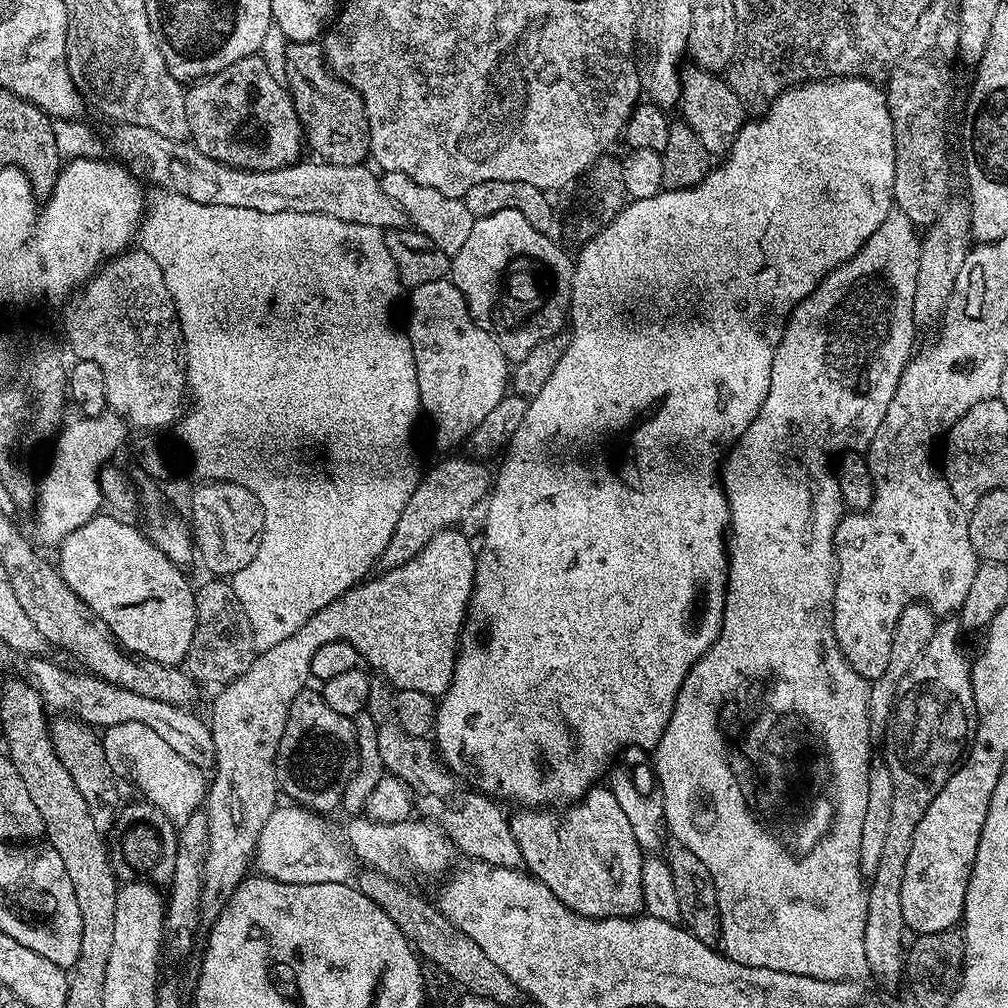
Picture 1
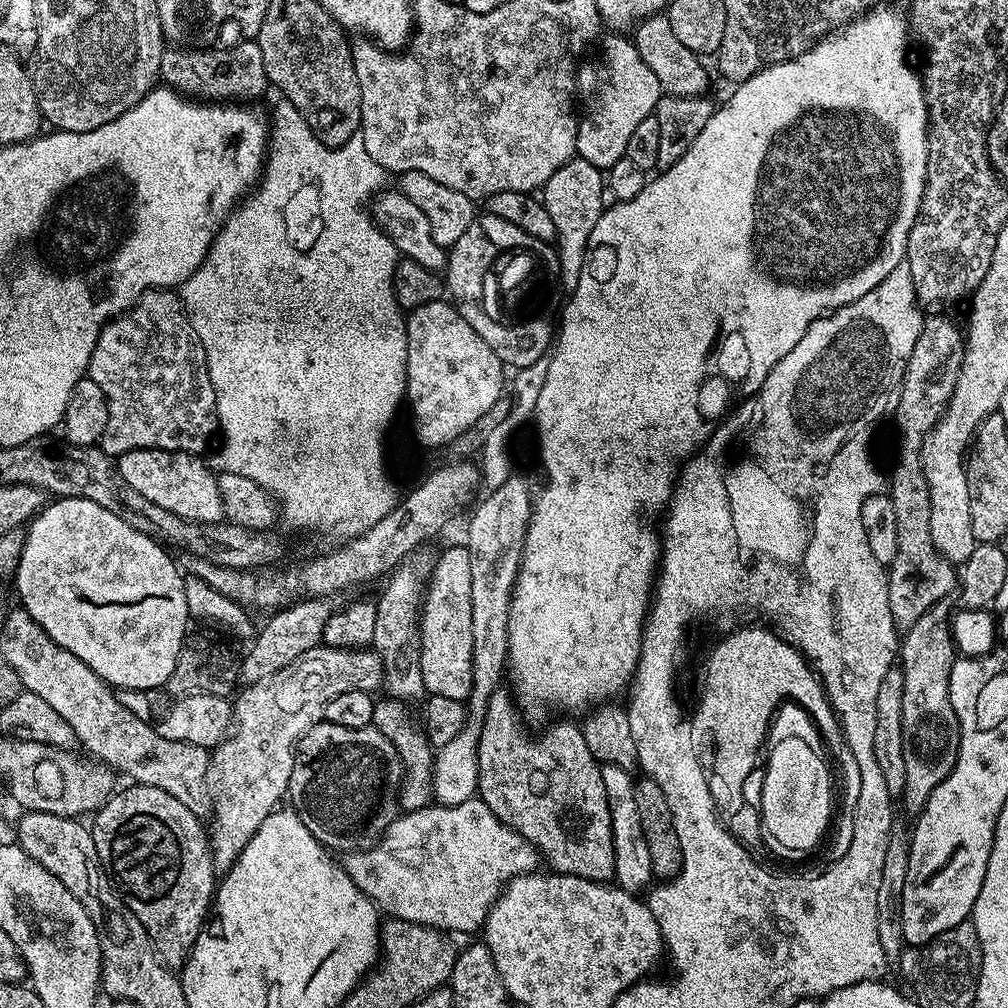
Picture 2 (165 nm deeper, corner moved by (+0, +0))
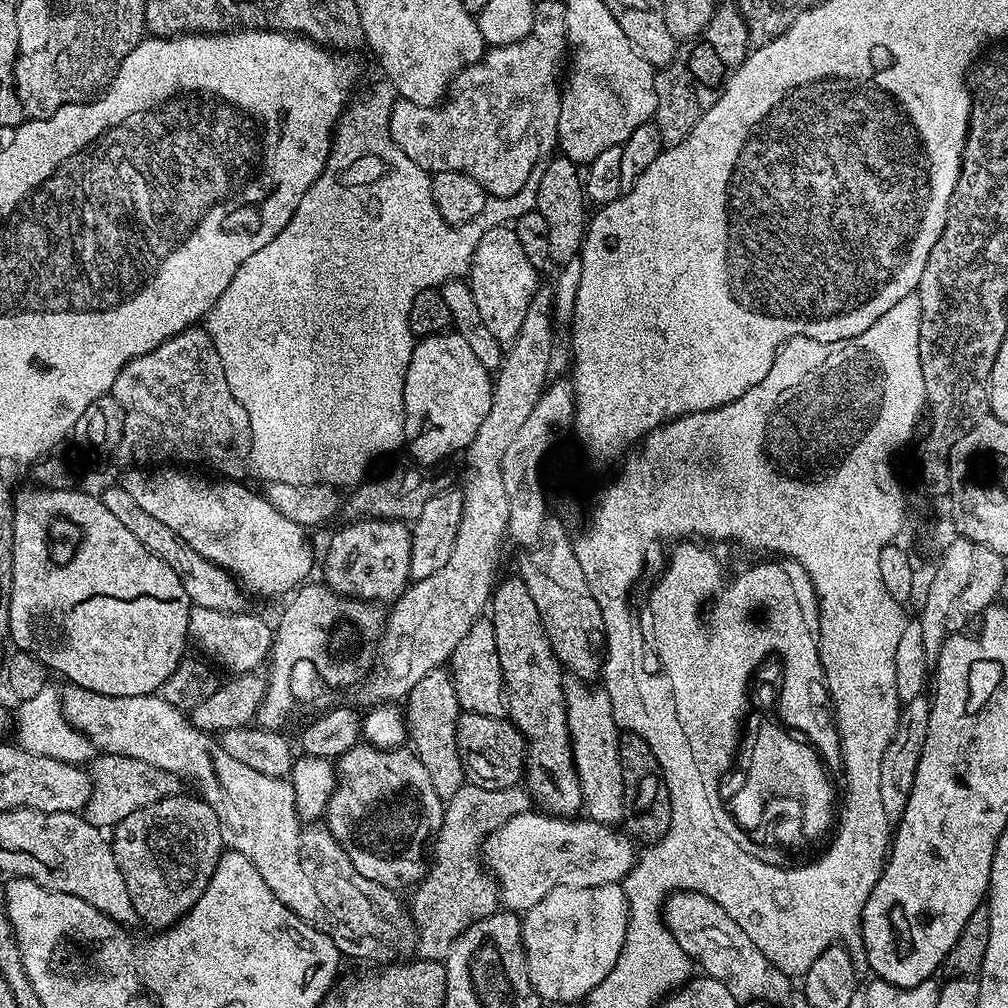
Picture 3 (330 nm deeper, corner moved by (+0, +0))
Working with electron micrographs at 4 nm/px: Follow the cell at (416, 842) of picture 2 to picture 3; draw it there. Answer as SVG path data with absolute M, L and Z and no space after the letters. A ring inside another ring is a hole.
M529 810L510 817L505 824L498 826L490 835L485 836L482 845L483 863L500 885L499 903L505 909L523 914L538 902L542 902L542 898L555 888L562 886L593 888L606 884L620 884L625 874L635 864L638 848L635 848L637 845L623 831L620 831L621 833L616 831L620 830L587 818L565 818L545 814L540 810Z

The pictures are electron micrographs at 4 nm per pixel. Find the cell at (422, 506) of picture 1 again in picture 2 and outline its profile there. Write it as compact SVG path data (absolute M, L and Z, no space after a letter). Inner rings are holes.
M300 598L271 613L264 625L259 625L248 653L240 660L240 680L245 685L269 678L270 674L290 666L294 658L321 643L324 627L334 611L333 601L328 598ZM260 632L260 633L259 633ZM256 640L256 641L255 641Z

